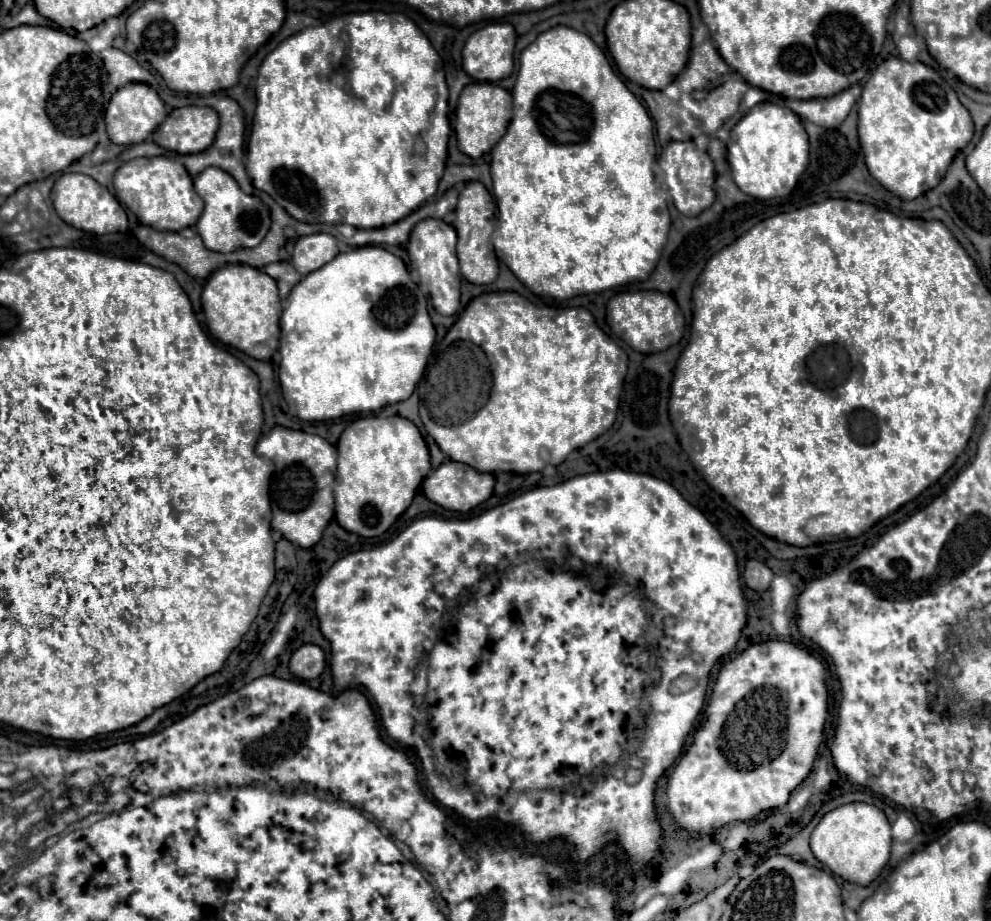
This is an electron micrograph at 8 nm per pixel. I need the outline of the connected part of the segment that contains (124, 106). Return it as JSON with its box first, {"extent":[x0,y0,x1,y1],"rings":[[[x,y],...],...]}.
{"extent":[105,82,167,144],"rings":[[[129,82],[129,86],[123,86],[111,96],[111,102],[105,112],[105,124],[107,134],[115,144],[137,144],[143,142],[163,120],[167,118],[167,108],[155,88],[141,82]]]}

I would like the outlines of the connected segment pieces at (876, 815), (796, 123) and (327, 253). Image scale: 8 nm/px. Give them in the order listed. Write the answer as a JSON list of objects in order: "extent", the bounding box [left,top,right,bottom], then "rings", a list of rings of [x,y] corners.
[{"extent":[811,802,891,886],"rings":[[[851,802],[843,804],[831,812],[827,812],[811,834],[811,850],[815,858],[827,866],[833,874],[841,876],[843,880],[867,886],[873,882],[881,868],[889,860],[891,850],[891,824],[885,812],[873,804],[865,802]]]},{"extent":[727,102,809,200],"rings":[[[759,102],[731,130],[727,162],[735,184],[745,194],[759,200],[785,198],[797,186],[799,176],[809,164],[809,136],[793,110]]]},{"extent":[291,234,339,276],"rings":[[[311,234],[311,236],[301,236],[295,242],[291,262],[295,270],[305,276],[331,262],[337,254],[339,254],[339,244],[331,234]]]}]

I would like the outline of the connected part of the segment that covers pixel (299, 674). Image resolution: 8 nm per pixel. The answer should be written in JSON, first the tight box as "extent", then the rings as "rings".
{"extent":[289,644,325,680],"rings":[[[305,644],[293,652],[289,660],[289,672],[299,680],[313,680],[325,668],[325,654],[319,646]]]}

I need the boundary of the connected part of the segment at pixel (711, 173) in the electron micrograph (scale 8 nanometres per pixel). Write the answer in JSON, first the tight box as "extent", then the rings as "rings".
{"extent":[659,142,715,216],"rings":[[[669,142],[659,158],[659,166],[665,172],[665,182],[669,186],[669,194],[673,198],[675,208],[685,216],[699,216],[707,210],[713,200],[713,184],[715,184],[715,166],[705,150],[699,150],[693,142]]]}

